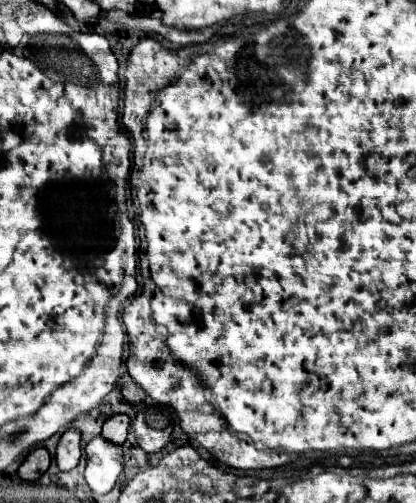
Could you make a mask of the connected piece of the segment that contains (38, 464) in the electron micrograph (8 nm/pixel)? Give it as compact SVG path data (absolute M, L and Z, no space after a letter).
M34 448L26 460L20 464L18 468L18 474L22 480L38 480L50 466L50 452L46 448Z

